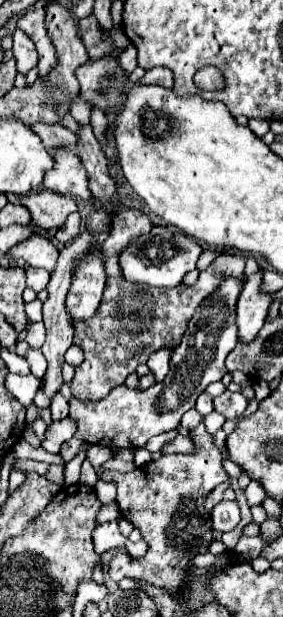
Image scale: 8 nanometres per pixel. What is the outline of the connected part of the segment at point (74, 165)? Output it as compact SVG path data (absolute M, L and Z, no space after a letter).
M57 150L53 156L57 158L57 168L49 170L45 176L45 188L73 198L91 200L93 196L87 186L87 174L81 158L73 150Z

